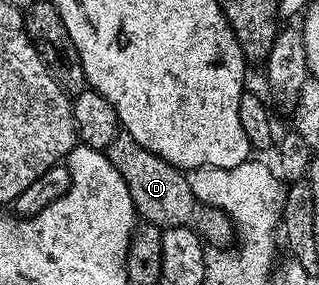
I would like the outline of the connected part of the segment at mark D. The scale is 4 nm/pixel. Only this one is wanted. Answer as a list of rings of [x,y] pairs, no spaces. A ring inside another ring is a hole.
[[[121,132],[110,144],[106,151],[110,164],[118,168],[118,176],[126,180],[126,188],[130,188],[132,203],[137,215],[143,221],[161,228],[170,226],[195,227],[196,217],[200,214],[200,226],[198,233],[205,243],[212,248],[228,248],[233,245],[234,227],[223,210],[213,210],[211,206],[202,205],[194,196],[194,192],[188,183],[188,175],[179,170],[177,166],[171,166],[162,156],[154,156],[134,136]]]

